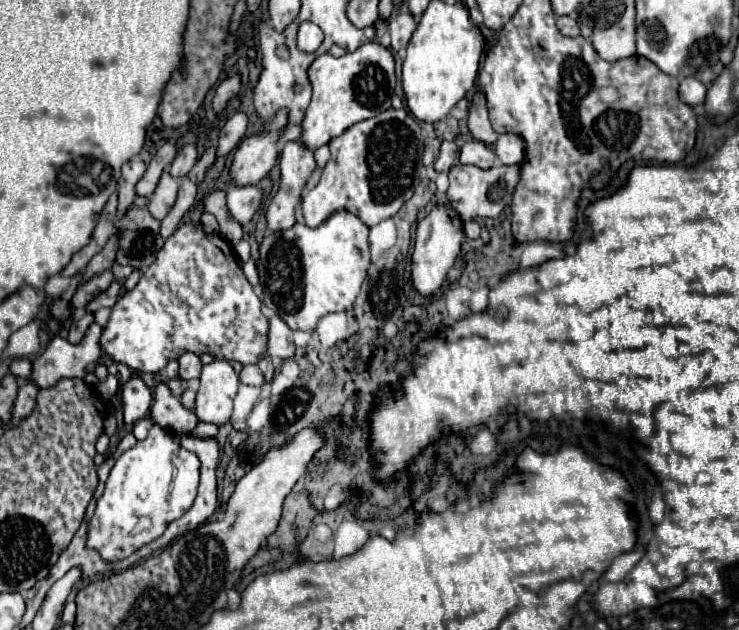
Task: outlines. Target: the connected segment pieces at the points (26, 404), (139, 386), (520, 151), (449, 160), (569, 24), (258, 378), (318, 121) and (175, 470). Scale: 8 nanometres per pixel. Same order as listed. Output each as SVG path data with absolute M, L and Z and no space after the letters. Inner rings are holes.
M28 381L20 387L18 391L18 399L14 405L14 415L12 415L12 425L24 417L28 417L28 413L32 413L32 409L36 407L36 395L38 395L40 387L34 381Z
M130 377L130 381L122 387L122 401L124 401L124 423L130 425L148 415L148 409L152 405L152 393L138 377Z
M500 135L494 145L494 151L502 165L520 165L524 161L524 141L516 135Z
M444 141L442 147L440 147L440 155L434 163L434 169L440 173L440 171L448 171L458 159L458 147L454 141Z
M558 17L556 25L558 25L560 33L566 37L578 37L580 35L580 29L578 29L578 23L574 17Z
M244 365L244 369L238 373L238 379L244 385L262 385L264 383L264 375L256 365Z
M366 43L354 53L346 53L338 59L330 53L324 53L318 55L308 67L308 79L312 85L312 101L300 123L302 135L298 137L298 141L306 149L316 151L354 123L376 117L390 109L390 99L396 87L394 57L390 49L378 43Z
M154 425L148 437L144 441L138 441L126 453L122 453L116 465L112 467L104 495L98 499L96 513L88 523L88 545L98 549L104 561L120 561L130 557L142 545L148 545L154 539L158 539L172 521L182 517L192 507L198 489L198 475L200 475L198 457L186 451L184 447L176 445L176 441L172 441L172 435L168 431Z

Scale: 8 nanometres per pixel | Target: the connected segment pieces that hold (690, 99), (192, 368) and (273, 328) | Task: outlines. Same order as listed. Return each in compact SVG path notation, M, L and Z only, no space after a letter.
M684 77L680 81L678 93L680 93L680 101L684 101L690 107L694 107L698 103L704 103L704 99L706 99L706 87L696 77Z
M184 353L180 359L180 377L182 379L198 379L200 377L200 371L202 371L202 363L200 363L200 357L194 355L194 353Z
M272 317L268 335L268 355L282 357L285 361L294 355L294 351L294 331L280 317Z

